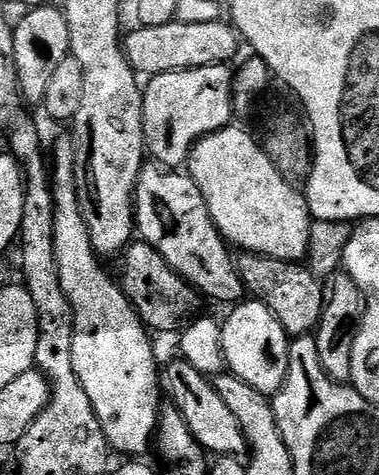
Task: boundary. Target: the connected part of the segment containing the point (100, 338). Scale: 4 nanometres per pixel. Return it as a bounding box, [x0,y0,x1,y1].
[51,137,163,457]

